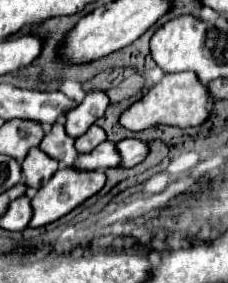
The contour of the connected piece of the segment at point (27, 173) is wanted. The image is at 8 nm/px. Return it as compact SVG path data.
M38 147L30 149L26 159L22 161L24 181L30 185L32 191L36 191L40 185L44 185L56 171L58 171L58 161L52 161L52 157L42 153L42 149L38 149Z

